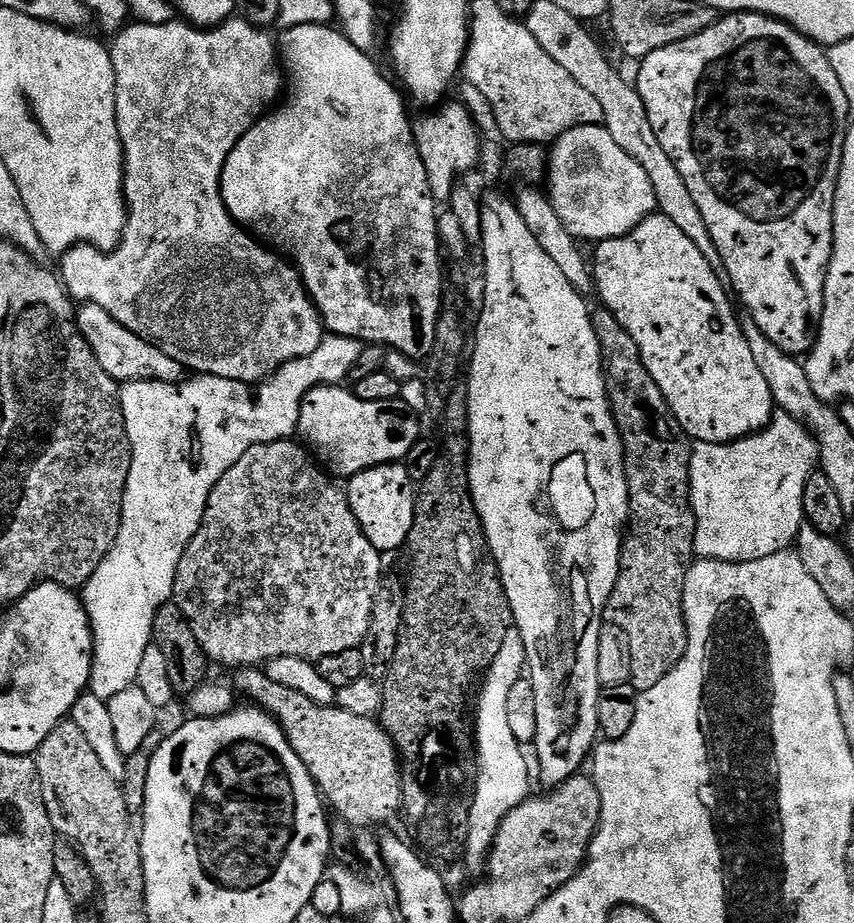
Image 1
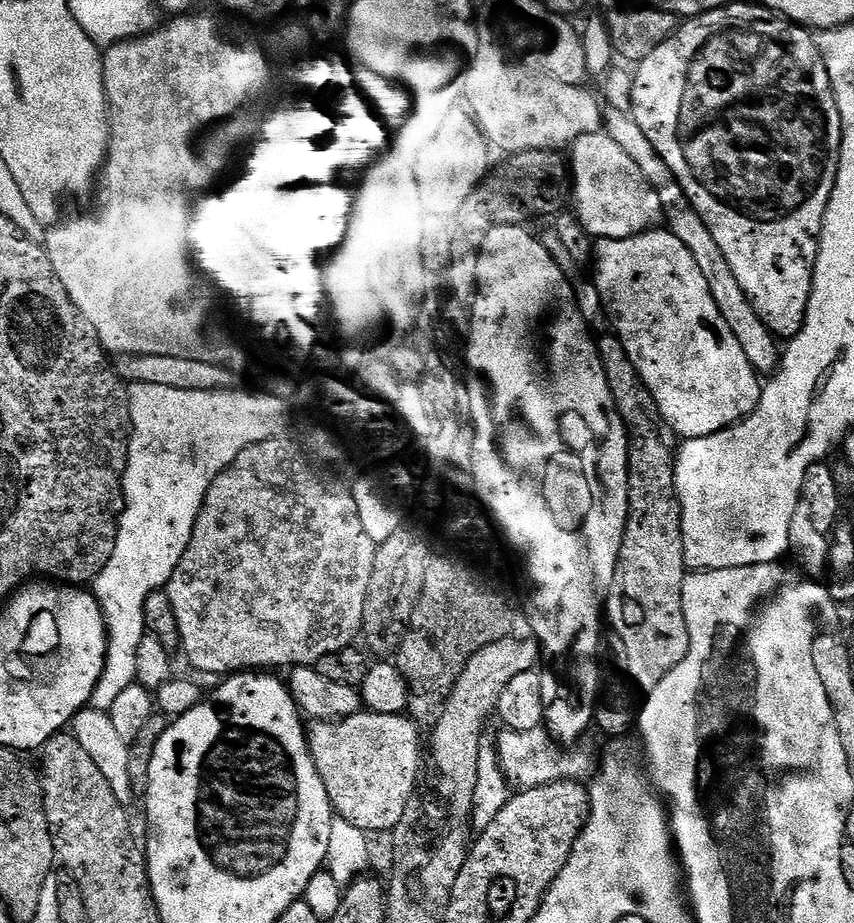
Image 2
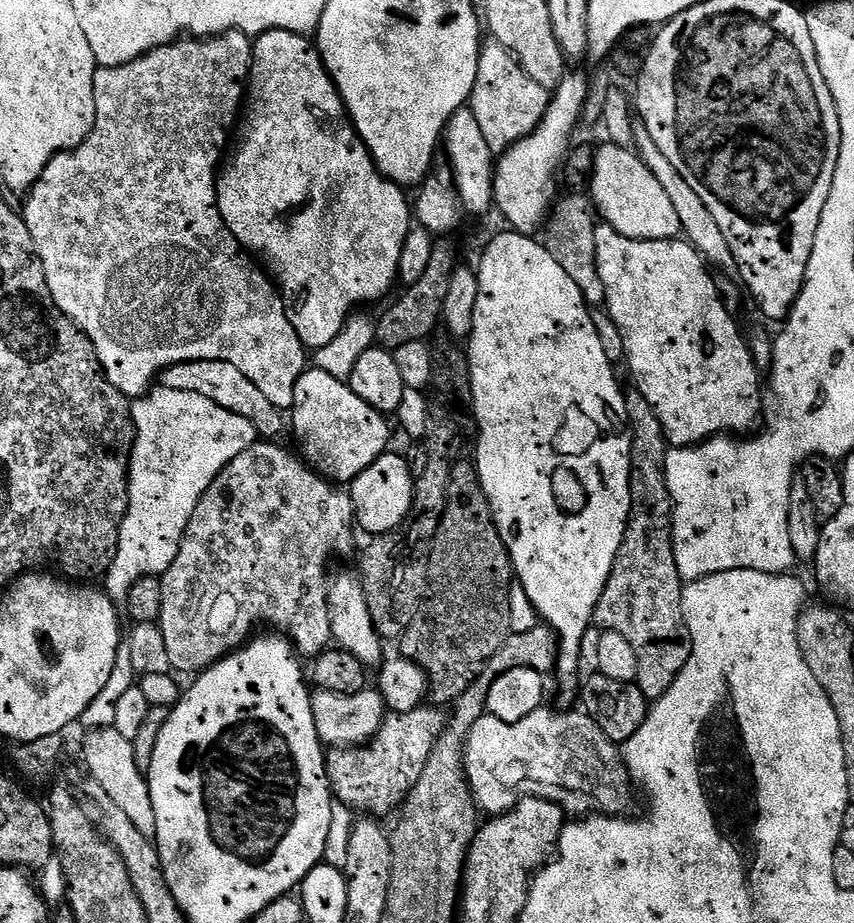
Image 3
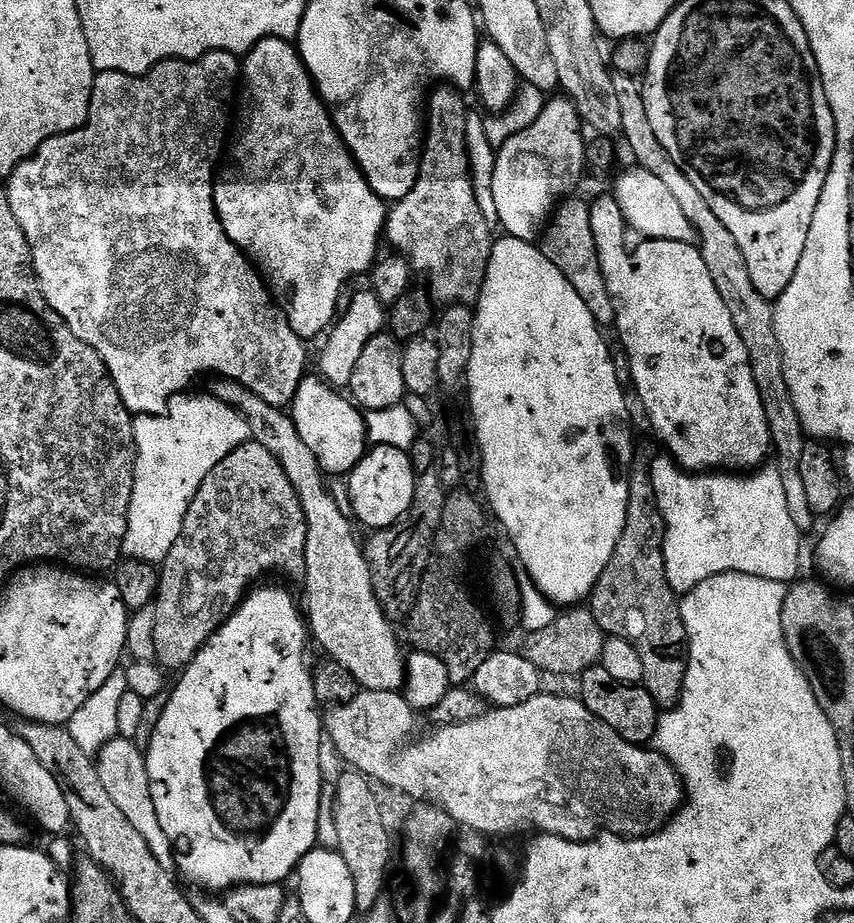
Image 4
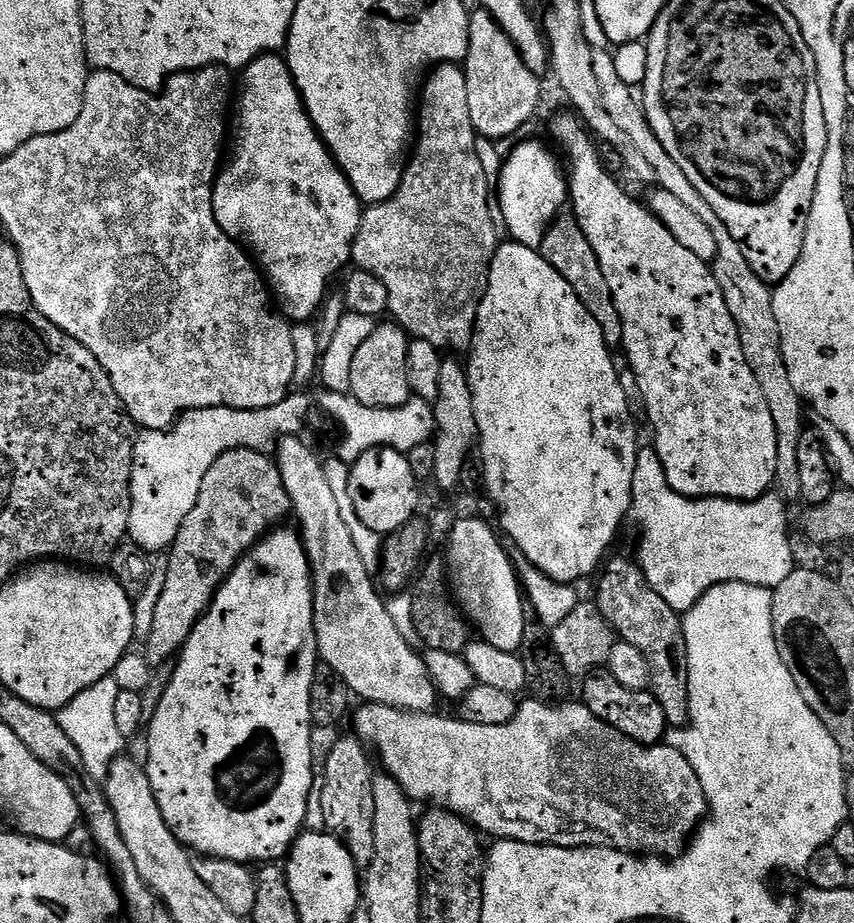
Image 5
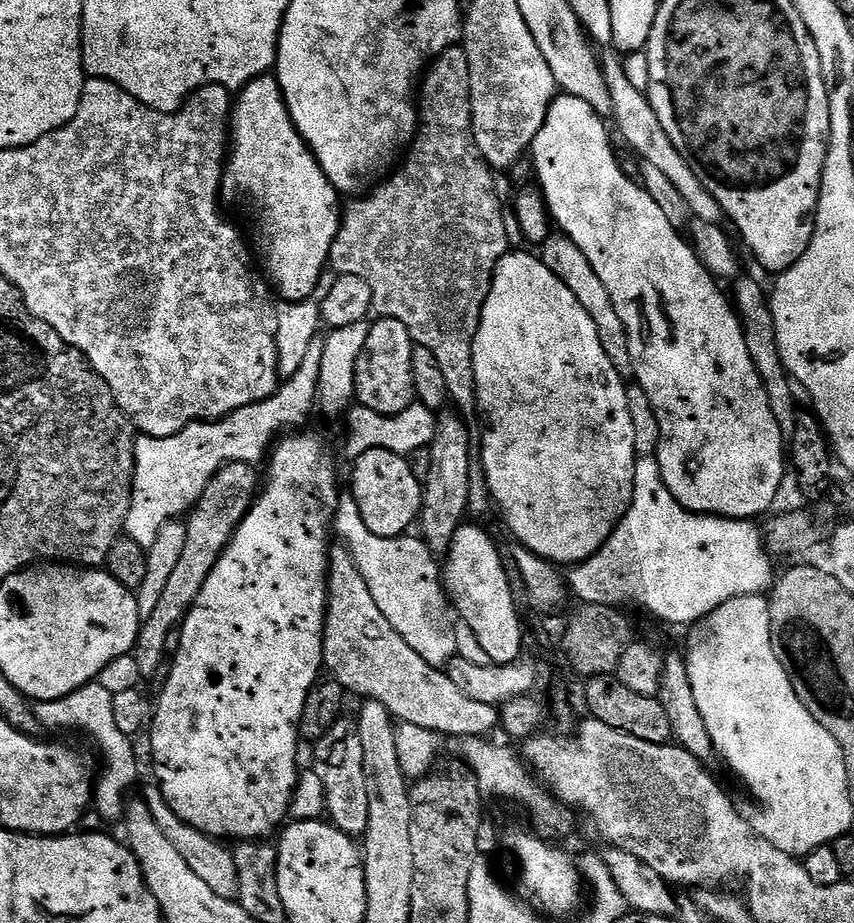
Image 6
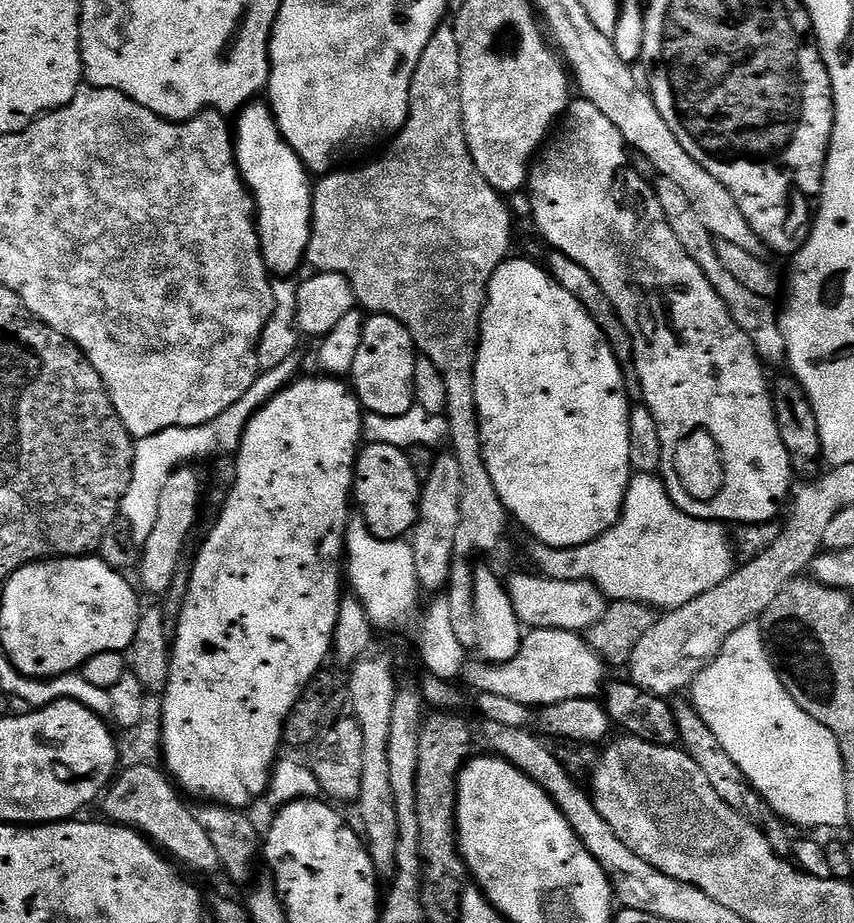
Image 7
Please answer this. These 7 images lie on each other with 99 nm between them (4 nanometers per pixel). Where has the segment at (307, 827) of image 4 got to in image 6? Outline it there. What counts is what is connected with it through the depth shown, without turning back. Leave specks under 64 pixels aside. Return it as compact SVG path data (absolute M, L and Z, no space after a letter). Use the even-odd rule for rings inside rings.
M288 436L280 445L271 449L268 464L268 481L263 481L258 495L252 501L236 533L218 558L214 570L206 578L198 598L192 603L181 627L182 642L178 654L172 661L169 681L161 690L154 704L154 715L150 725L152 756L156 759L156 776L161 794L178 814L200 832L213 838L236 836L237 841L268 838L281 827L280 819L289 815L289 805L296 790L296 747L302 744L298 727L302 710L310 690L318 682L324 663L324 615L328 609L328 553L334 539L333 517L336 515L338 489L336 490L336 460L328 448L316 436Z

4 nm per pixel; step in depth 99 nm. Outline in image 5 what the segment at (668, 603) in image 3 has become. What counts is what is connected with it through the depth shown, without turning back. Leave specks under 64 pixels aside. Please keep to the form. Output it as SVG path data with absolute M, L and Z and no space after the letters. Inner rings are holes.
M614 556L599 573L600 582L596 586L594 603L623 643L642 650L642 658L646 658L652 675L651 694L658 698L658 706L662 706L662 714L666 714L669 729L685 728L690 718L690 690L688 651L681 613L666 606L662 594L655 592L650 582L646 582L635 559Z

